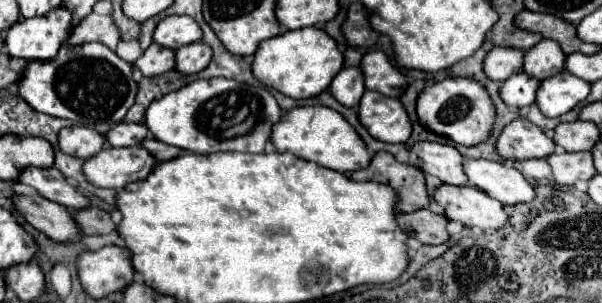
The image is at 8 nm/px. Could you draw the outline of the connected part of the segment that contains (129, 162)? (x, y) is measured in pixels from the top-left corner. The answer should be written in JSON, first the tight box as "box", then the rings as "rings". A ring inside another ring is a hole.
{"box":[84,146,158,190],"rings":[[[140,146],[106,148],[84,162],[84,174],[98,188],[122,190],[126,184],[144,180],[158,160]]]}

